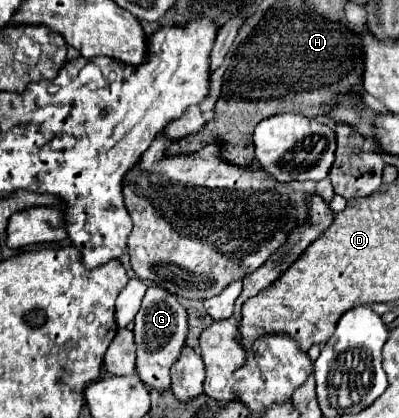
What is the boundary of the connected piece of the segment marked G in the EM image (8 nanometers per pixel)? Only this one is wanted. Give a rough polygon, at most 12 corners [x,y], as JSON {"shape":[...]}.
{"shape":[[153,285],[135,315],[135,369],[159,391],[187,337],[177,297]]}

